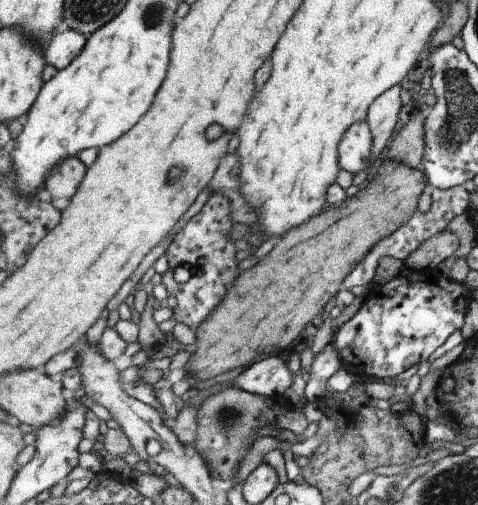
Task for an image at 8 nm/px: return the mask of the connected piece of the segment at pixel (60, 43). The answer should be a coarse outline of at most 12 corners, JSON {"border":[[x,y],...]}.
{"border":[[65,30],[45,47],[47,64],[64,70],[82,54],[88,39]]}

